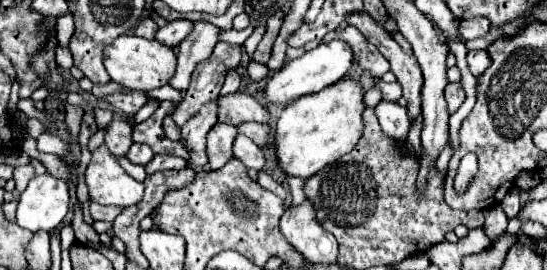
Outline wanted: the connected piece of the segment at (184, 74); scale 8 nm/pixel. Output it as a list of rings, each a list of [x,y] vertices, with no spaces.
[[[205,20],[193,22],[191,34],[181,44],[173,46],[175,56],[177,56],[177,72],[169,80],[169,86],[173,86],[179,92],[185,92],[189,88],[195,66],[211,56],[217,42],[219,42],[217,26],[213,26],[211,22],[205,22]]]

